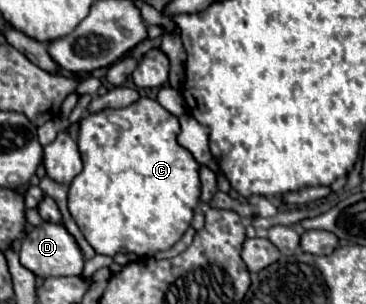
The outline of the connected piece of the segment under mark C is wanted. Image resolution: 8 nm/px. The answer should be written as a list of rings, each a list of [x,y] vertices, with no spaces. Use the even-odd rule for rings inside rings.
[[[141,97],[137,99],[133,105],[125,107],[125,109],[105,109],[103,113],[93,113],[93,115],[87,115],[81,119],[79,123],[79,137],[77,137],[77,145],[79,145],[79,153],[81,153],[81,161],[83,161],[83,171],[71,181],[69,185],[69,211],[75,219],[75,223],[79,225],[81,233],[85,235],[85,239],[91,243],[91,247],[97,251],[97,253],[103,253],[103,255],[109,255],[109,257],[115,257],[117,253],[135,253],[139,257],[153,257],[157,251],[165,251],[169,247],[173,247],[181,237],[183,233],[187,231],[187,227],[191,225],[191,217],[193,217],[193,209],[197,207],[199,203],[199,163],[195,161],[195,157],[191,155],[191,151],[187,151],[185,147],[181,147],[177,143],[177,135],[179,135],[179,121],[175,115],[171,115],[165,107],[161,107],[157,101],[149,99],[149,97]],[[117,113],[123,121],[127,121],[131,127],[121,131],[119,127],[119,121],[117,119]]]

